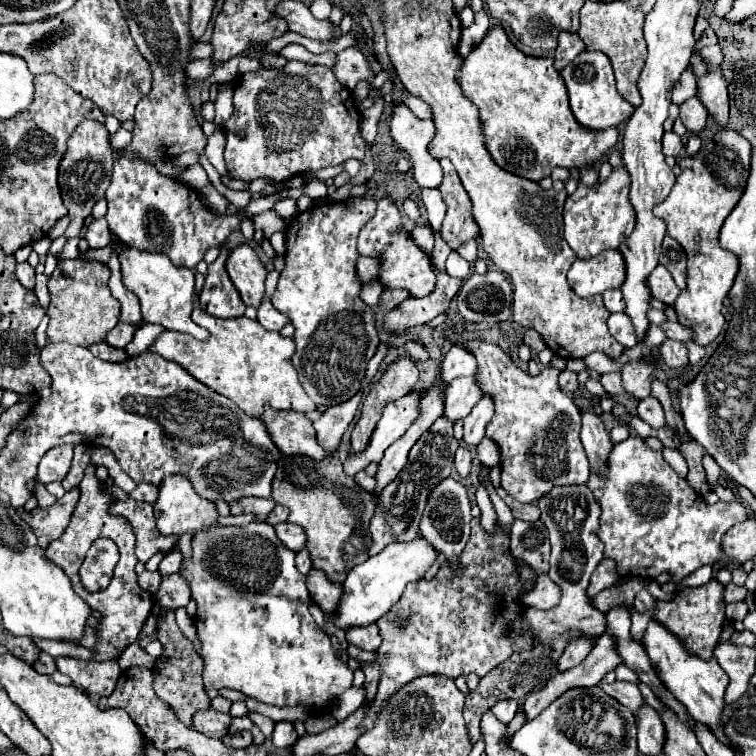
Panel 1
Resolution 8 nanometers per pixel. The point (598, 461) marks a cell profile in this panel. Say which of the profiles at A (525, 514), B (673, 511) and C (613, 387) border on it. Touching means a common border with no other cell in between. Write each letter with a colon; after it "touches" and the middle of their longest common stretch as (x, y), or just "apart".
A: apart
B: touches (606, 463)
C: apart

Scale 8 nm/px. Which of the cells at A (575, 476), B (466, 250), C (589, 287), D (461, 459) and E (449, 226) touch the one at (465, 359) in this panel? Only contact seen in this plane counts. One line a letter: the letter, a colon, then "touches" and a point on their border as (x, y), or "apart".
A: touches (471, 354)
B: apart
C: apart
D: apart
E: apart

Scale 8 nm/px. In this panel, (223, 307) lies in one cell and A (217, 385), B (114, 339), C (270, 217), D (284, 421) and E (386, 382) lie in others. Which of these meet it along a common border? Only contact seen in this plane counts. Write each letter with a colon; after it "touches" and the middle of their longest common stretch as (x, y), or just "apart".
A: touches (216, 316)
B: apart
C: apart
D: apart
E: apart

